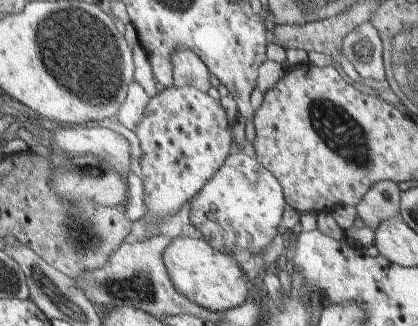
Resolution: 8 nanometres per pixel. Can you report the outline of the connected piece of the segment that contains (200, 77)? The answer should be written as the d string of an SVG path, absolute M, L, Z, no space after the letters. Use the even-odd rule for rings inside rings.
M182 49L173 54L171 88L194 87L208 92L210 82L211 70L195 52Z

